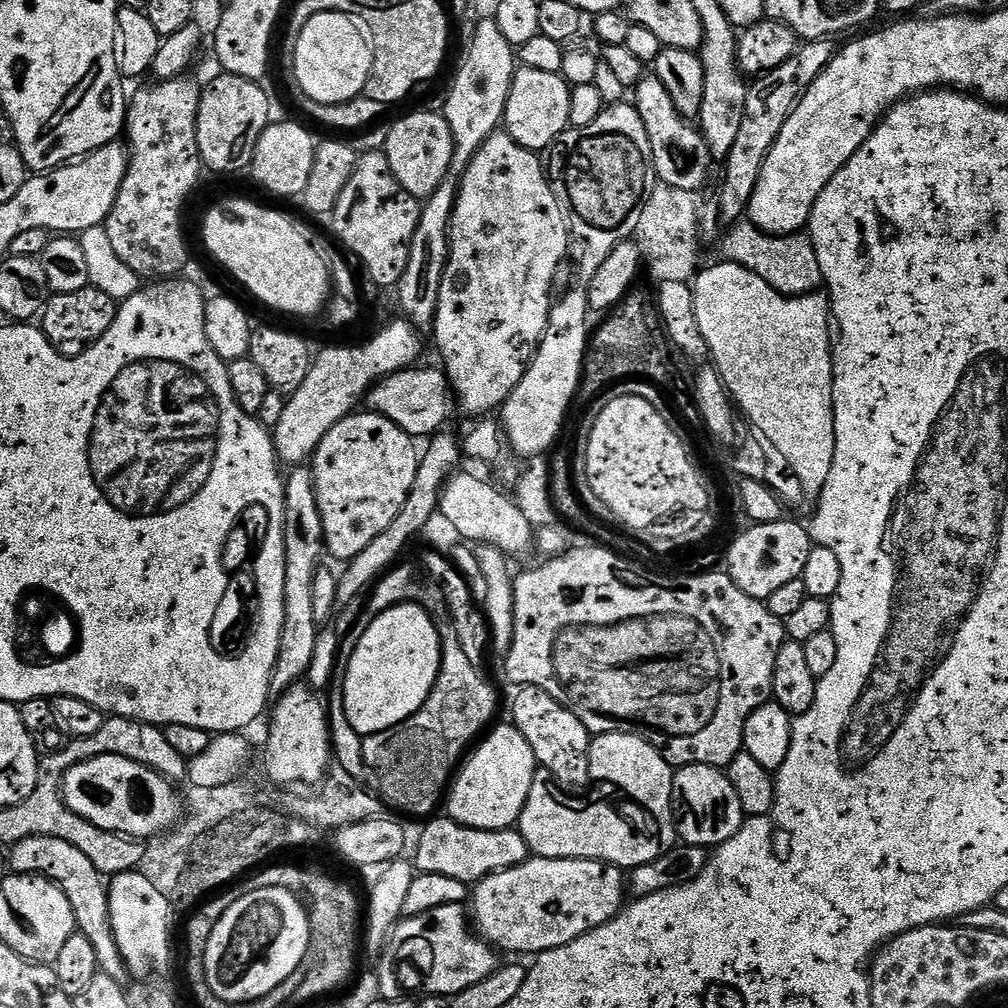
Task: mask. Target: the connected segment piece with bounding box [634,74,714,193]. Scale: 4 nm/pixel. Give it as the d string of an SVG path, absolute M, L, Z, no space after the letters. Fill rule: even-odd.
M654 74L645 75L634 89L634 103L642 118L642 126L646 126L646 134L650 138L652 165L656 168L656 179L661 184L678 186L678 190L699 193L700 187L708 180L712 172L713 157L704 141L704 133L689 117L684 116L674 106L674 98L670 98L670 90L662 86L662 82Z

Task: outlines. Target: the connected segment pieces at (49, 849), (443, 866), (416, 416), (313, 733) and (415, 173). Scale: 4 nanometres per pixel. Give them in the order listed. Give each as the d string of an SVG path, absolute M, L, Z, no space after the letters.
M24 838L22 842L11 845L8 864L17 876L44 876L58 885L74 910L77 929L90 938L94 950L98 954L98 966L101 972L110 974L114 982L127 985L130 973L118 944L114 942L114 932L108 924L108 884L106 877L100 873L82 854L82 850L70 846L70 842L62 842L62 838Z
M429 819L429 824L420 832L420 841L416 844L414 867L417 873L442 874L446 878L458 878L458 882L475 886L488 876L498 874L507 868L517 868L530 858L526 838L515 828L482 830L460 824L457 820Z
M420 367L404 368L372 385L366 404L371 411L390 418L390 422L394 422L394 426L398 426L406 434L414 438L431 438L447 425L444 423L447 422L452 408L454 409L454 397L448 378L439 367Z
M303 683L294 685L286 695L279 697L271 709L272 721L268 724L268 753L264 756L264 768L276 786L292 786L288 784L319 785L324 779L333 759L333 748L329 733L329 709L325 701L319 700L317 693Z
M439 111L412 112L404 116L388 132L382 151L394 170L394 178L406 191L423 202L432 196L446 178L454 154L454 138L446 118Z

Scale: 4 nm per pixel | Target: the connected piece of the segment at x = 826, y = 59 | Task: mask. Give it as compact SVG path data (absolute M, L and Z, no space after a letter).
M829 39L803 43L786 62L774 71L758 76L750 85L743 110L742 127L738 130L737 141L724 157L724 180L718 200L718 216L723 227L730 227L741 221L747 213L750 198L756 189L761 166L770 149L781 133L786 118L801 99L806 89L817 80L818 74L829 64L836 53L836 46Z

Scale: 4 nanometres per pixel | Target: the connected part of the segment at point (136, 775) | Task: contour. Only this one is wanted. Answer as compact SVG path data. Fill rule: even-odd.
M99 756L93 760L87 760L82 762L78 766L74 766L71 770L64 775L64 787L62 789L64 793L64 802L67 804L69 810L74 814L78 814L83 820L89 820L94 826L98 826L103 832L115 832L118 836L127 836L129 838L135 838L140 842L148 842L153 838L160 836L161 834L167 833L169 829L173 827L172 823L181 819L182 813L180 814L180 806L182 810L182 800L176 797L173 781L165 780L163 776L159 776L154 770L150 770L146 766L142 766L138 762L130 762L126 758L121 756Z

